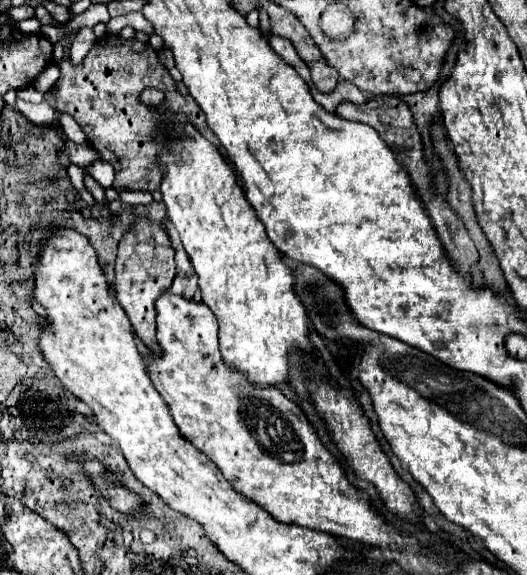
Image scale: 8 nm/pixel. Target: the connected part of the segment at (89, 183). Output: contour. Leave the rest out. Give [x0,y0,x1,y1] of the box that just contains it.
[84,174,106,202]

